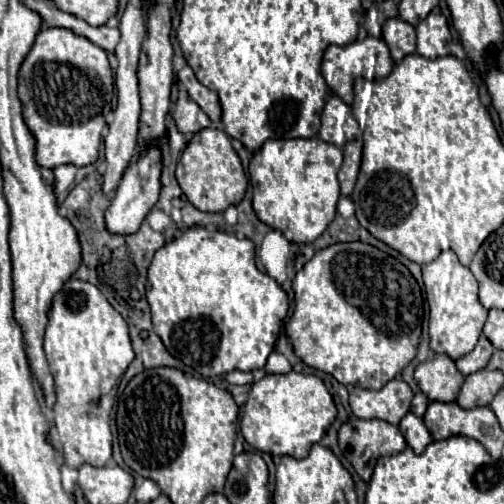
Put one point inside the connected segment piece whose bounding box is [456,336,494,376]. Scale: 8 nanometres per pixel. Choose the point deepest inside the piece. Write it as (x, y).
(477, 359)

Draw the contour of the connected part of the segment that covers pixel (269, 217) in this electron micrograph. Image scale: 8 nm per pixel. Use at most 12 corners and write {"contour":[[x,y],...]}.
{"contour":[[268,140],[250,160],[258,220],[310,244],[334,220],[342,150]]}

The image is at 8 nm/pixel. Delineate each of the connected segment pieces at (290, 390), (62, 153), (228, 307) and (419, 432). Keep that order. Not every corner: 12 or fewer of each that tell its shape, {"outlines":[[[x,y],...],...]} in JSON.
{"outlines":[[[270,374],[242,406],[244,440],[304,458],[336,418],[314,374]],[[38,32],[18,72],[42,168],[98,160],[108,56]],[[186,228],[148,268],[154,332],[202,378],[264,368],[288,296],[254,242]],[[402,418],[400,432],[416,454],[432,442],[422,418]]]}

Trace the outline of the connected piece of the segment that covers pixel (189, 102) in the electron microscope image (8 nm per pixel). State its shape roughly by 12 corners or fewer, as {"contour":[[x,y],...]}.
{"contour":[[180,86],[174,116],[182,134],[210,126],[210,118]]}

